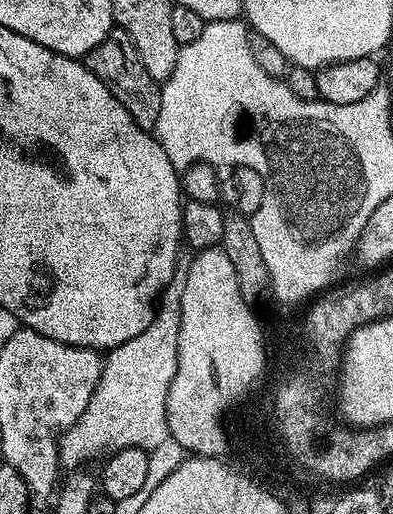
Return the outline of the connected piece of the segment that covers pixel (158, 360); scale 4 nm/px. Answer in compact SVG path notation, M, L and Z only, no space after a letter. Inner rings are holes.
M179 255L174 277L166 284L156 304L156 311L148 330L128 338L120 346L109 349L102 365L102 377L80 418L72 427L61 433L58 458L66 470L78 470L89 460L105 457L122 448L160 446L170 435L166 421L166 399L170 383L178 369L178 343L180 342L180 298L184 298L186 272L191 257Z

